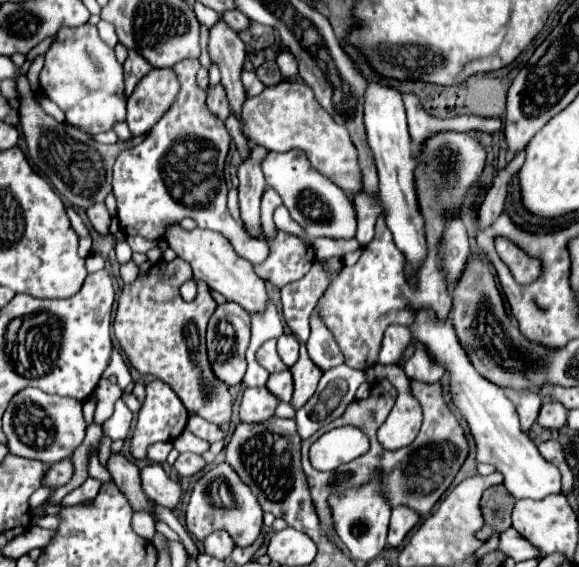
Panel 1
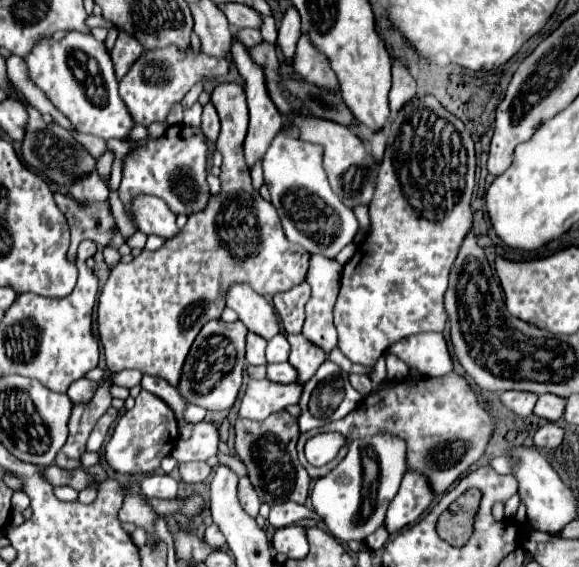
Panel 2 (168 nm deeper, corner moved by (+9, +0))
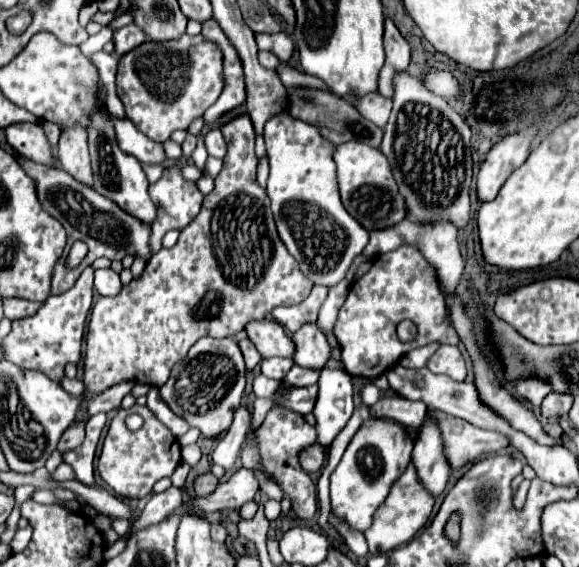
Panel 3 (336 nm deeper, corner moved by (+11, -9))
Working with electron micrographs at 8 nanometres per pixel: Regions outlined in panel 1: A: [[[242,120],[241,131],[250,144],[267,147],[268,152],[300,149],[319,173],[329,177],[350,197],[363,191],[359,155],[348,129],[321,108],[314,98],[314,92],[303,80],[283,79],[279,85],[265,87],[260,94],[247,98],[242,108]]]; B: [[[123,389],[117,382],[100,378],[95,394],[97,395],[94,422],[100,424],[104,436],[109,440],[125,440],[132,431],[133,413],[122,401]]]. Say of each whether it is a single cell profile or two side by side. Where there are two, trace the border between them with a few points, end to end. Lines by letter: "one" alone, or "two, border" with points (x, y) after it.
A: one
B: two, border (120, 399), (114, 404), (113, 411), (101, 425)

